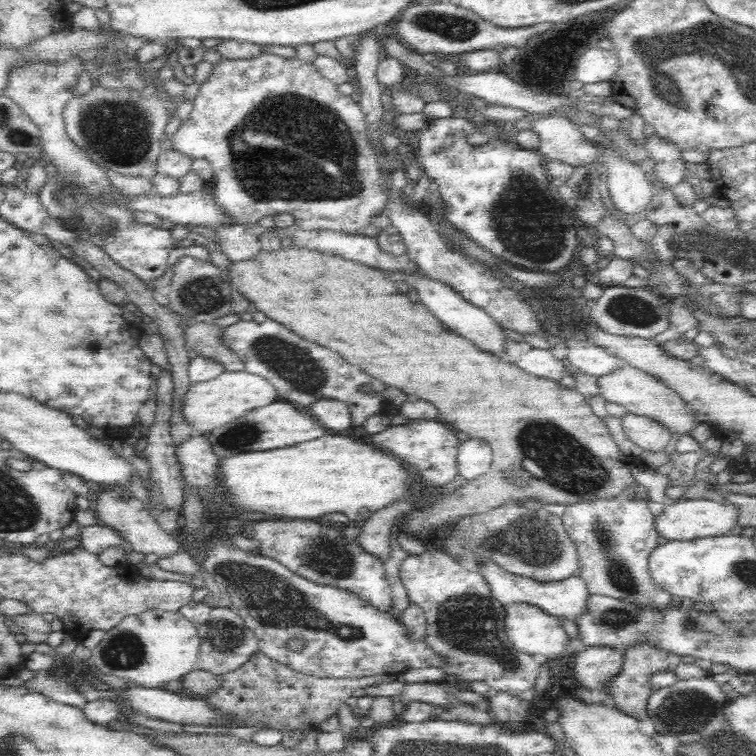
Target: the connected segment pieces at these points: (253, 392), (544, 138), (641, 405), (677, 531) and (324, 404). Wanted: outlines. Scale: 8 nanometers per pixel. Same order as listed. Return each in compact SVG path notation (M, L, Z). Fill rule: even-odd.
M221 372L216 378L206 382L192 383L186 386L184 396L180 398L180 411L186 425L190 425L190 435L200 436L215 431L247 412L278 400L274 387L268 380L246 372Z
M564 116L538 118L532 124L532 131L540 135L537 151L550 161L588 169L600 161L597 144L583 137L577 126Z
M628 365L618 366L612 372L606 372L602 376L598 376L597 383L598 392L605 398L606 402L624 406L627 412L634 412L638 416L647 416L652 420L659 420L672 432L686 432L687 434L690 428L697 424L697 420L690 415L684 401L674 391L652 377L652 375L634 367Z
M688 499L678 500L677 503L668 505L663 513L655 518L656 531L660 537L672 540L695 540L716 536L726 536L738 524L738 507L733 503L718 502L710 499Z
M324 398L316 400L310 406L308 414L318 420L324 428L342 432L351 426L351 416L349 408L345 402Z

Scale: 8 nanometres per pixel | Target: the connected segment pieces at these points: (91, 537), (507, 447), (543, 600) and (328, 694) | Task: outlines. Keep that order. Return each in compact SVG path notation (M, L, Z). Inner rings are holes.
M98 524L83 527L77 536L81 545L79 548L94 555L100 555L106 548L121 547L125 553L130 553L130 544L125 542L114 530Z
M294 246L288 252L261 250L252 260L235 262L226 281L230 288L238 289L249 300L253 310L264 312L295 336L338 353L348 364L358 366L388 388L398 388L408 396L434 404L438 408L438 421L468 434L468 438L486 440L490 444L492 460L488 472L468 481L456 492L436 498L403 516L394 525L395 533L400 529L423 536L436 528L451 526L459 518L484 514L510 501L538 500L542 505L570 506L616 498L628 487L638 484L628 455L614 441L604 418L594 414L585 396L575 386L532 376L506 358L482 350L477 344L444 328L422 303L410 302L404 290L396 288L386 273L354 262Z
M486 560L470 568L484 578L492 597L503 606L513 603L528 603L540 608L548 615L568 620L575 620L584 613L589 593L581 576L570 576L560 581L540 582L530 577L510 573L500 568L500 565L494 560Z
M256 651L248 662L245 662L242 668L238 668L228 674L224 674L221 687L213 693L204 697L208 704L214 704L224 714L235 716L239 722L239 726L254 726L266 724L270 728L276 730L299 730L317 729L324 720L330 716L338 714L340 706L347 702L354 690L364 688L374 684L393 682L395 677L392 675L375 675L368 678L331 678L331 677L314 677L307 676L290 668L279 664L275 660L268 658L262 651Z

